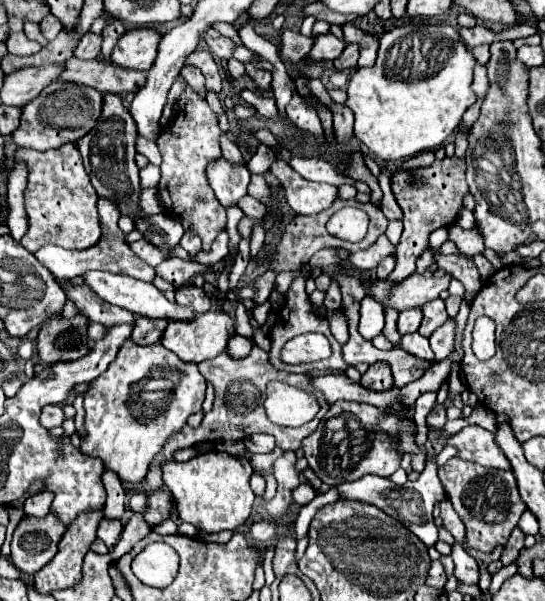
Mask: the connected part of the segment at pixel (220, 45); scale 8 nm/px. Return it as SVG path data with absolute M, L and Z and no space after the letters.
M204 37L206 39L206 43L208 43L208 49L212 51L212 55L214 57L218 57L218 59L230 59L232 57L232 49L236 47L228 37L218 37L218 39L212 39L212 37Z

